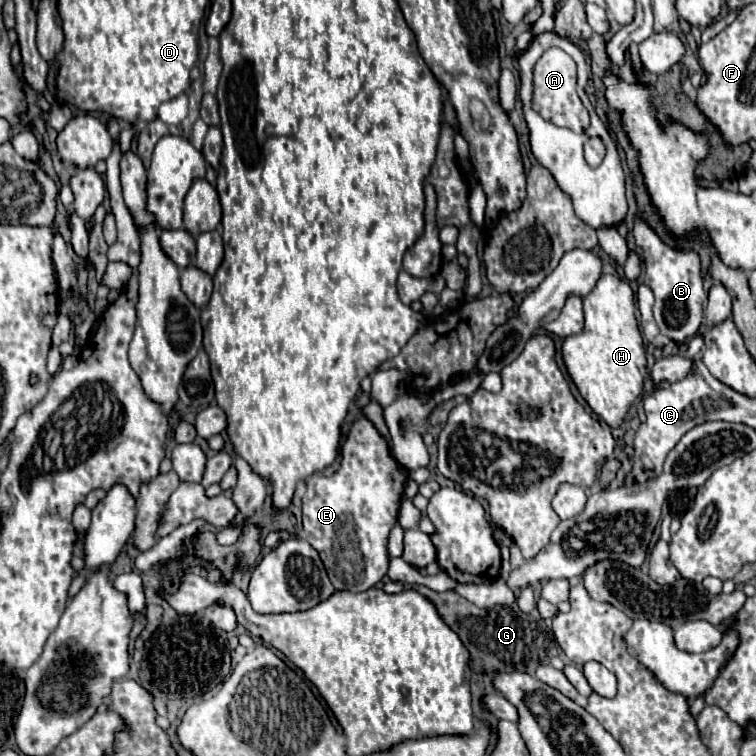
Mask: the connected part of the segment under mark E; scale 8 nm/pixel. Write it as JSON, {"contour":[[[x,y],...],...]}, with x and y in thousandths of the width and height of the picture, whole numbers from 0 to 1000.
{"contour":[[[483,553],[470,556],[451,590],[451,616],[440,630],[411,630],[401,656],[403,714],[422,730],[446,783],[483,783],[512,759],[512,709],[525,693],[533,653],[533,619],[517,606],[512,585]]]}

